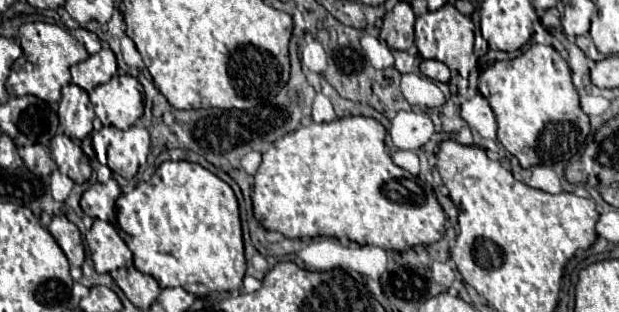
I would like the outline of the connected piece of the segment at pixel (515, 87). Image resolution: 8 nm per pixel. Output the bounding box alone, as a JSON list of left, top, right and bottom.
[478,45,590,167]

